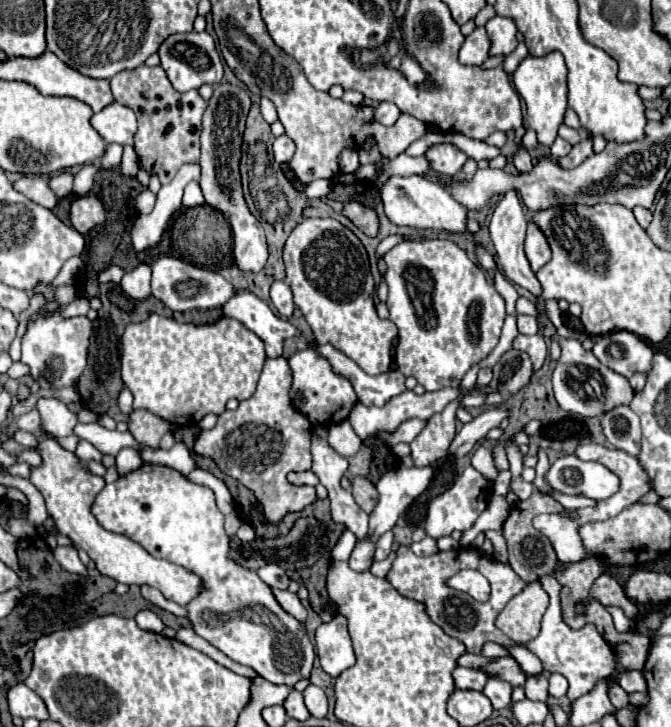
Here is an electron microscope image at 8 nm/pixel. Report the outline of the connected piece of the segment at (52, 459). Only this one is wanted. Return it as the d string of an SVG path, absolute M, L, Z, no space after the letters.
M41 432L37 438L41 442L39 454L43 458L43 466L31 470L31 482L43 494L47 512L55 522L55 532L47 536L47 544L51 546L51 550L57 546L57 540L55 540L57 534L63 534L71 538L75 546L79 546L81 550L89 554L89 558L97 564L97 570L103 576L109 576L115 582L123 582L129 586L131 584L155 586L161 590L167 600L173 600L181 606L185 606L189 600L193 600L201 592L201 580L195 574L187 572L185 568L173 562L153 558L145 548L141 548L127 536L119 536L101 528L97 518L91 514L91 504L93 504L93 498L103 490L105 480L101 476L89 474L81 466L79 458L73 452L63 450L47 432Z

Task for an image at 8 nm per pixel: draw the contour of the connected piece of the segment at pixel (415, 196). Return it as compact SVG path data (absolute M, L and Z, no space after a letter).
M389 176L389 180L381 188L381 198L383 198L387 218L397 226L465 232L467 208L459 204L457 200L453 200L453 196L445 188L441 188L437 182L431 182L423 176L409 176L409 178Z

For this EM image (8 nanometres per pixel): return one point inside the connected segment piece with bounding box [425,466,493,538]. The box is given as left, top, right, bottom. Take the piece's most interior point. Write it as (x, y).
(457, 508)

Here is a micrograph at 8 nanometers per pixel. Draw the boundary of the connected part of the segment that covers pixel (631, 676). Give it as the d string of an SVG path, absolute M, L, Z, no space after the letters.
M625 672L625 674L621 674L621 678L619 678L619 684L621 684L621 688L625 690L625 692L645 692L645 688L643 688L643 674L641 672Z

